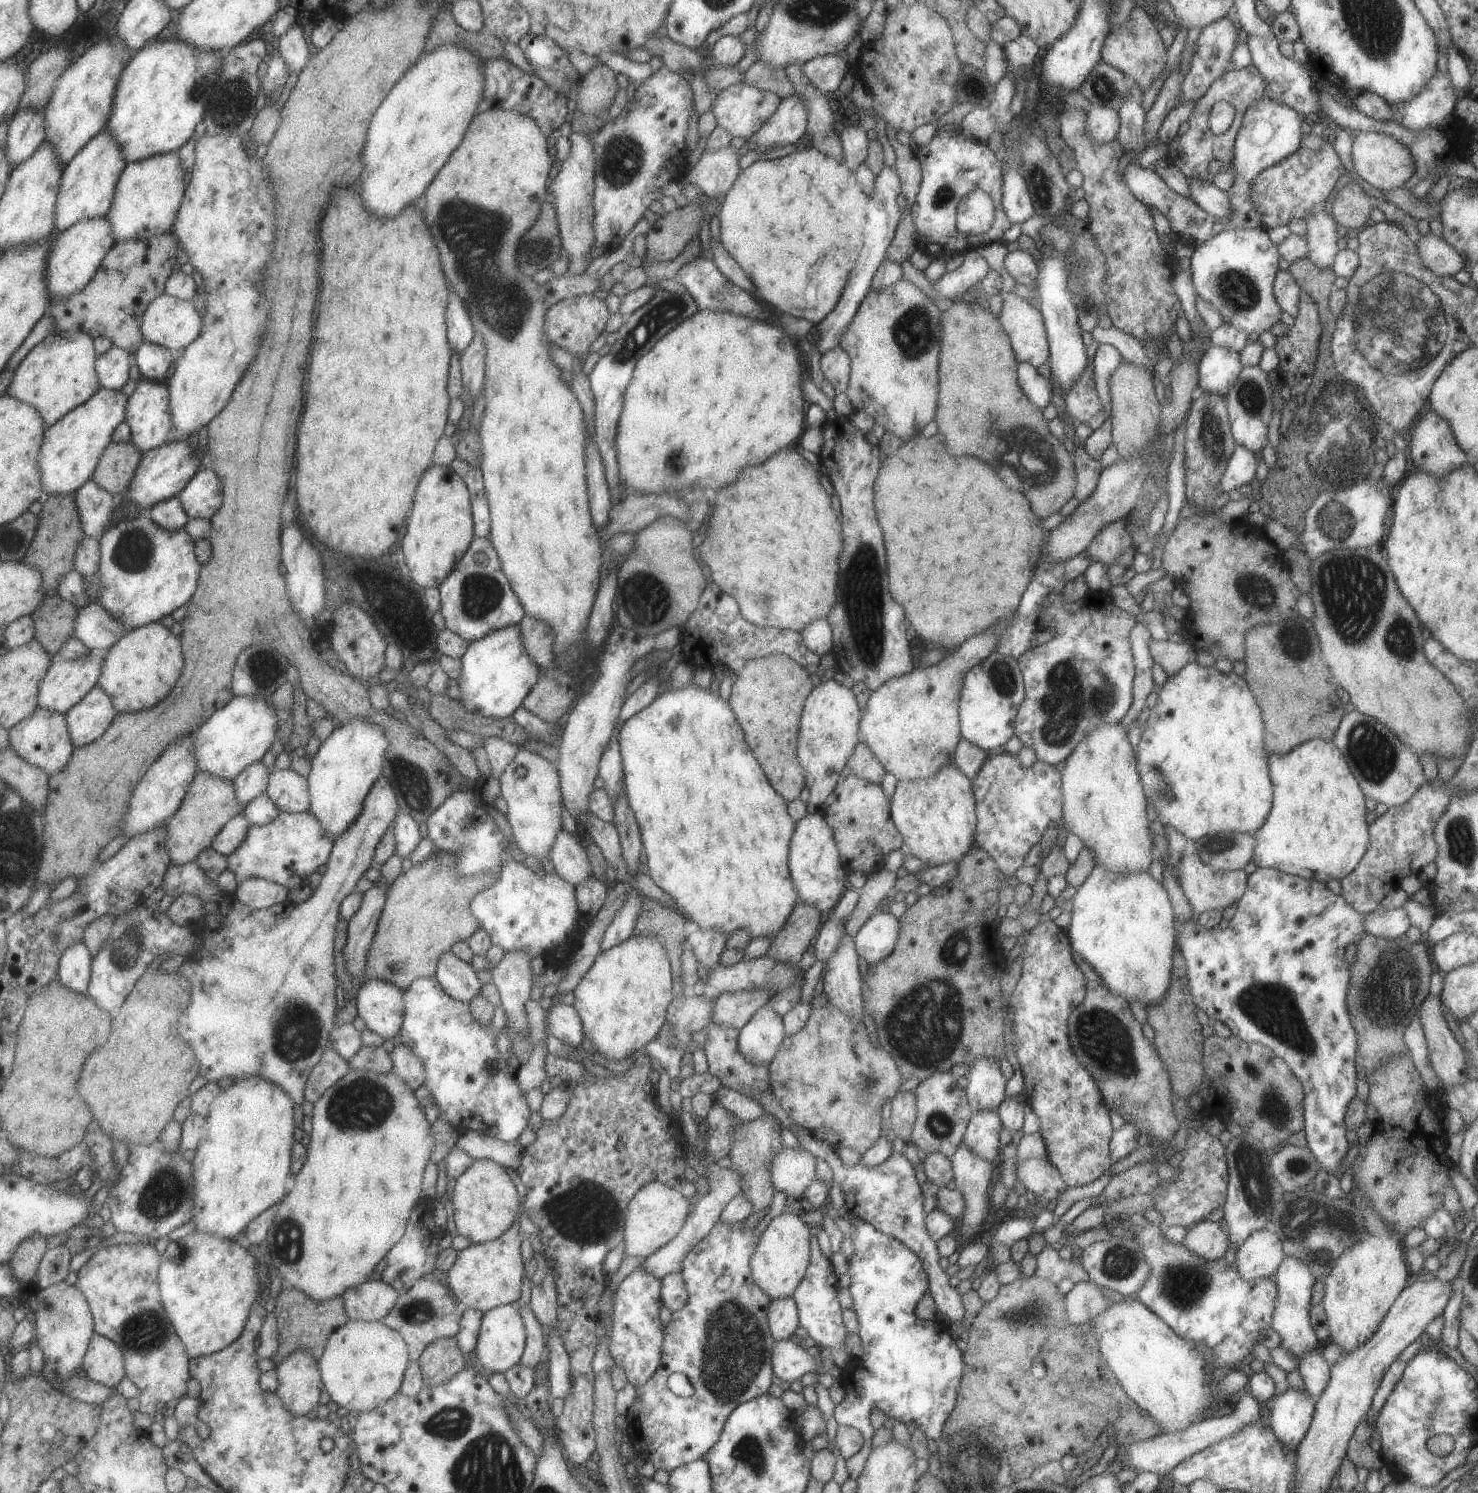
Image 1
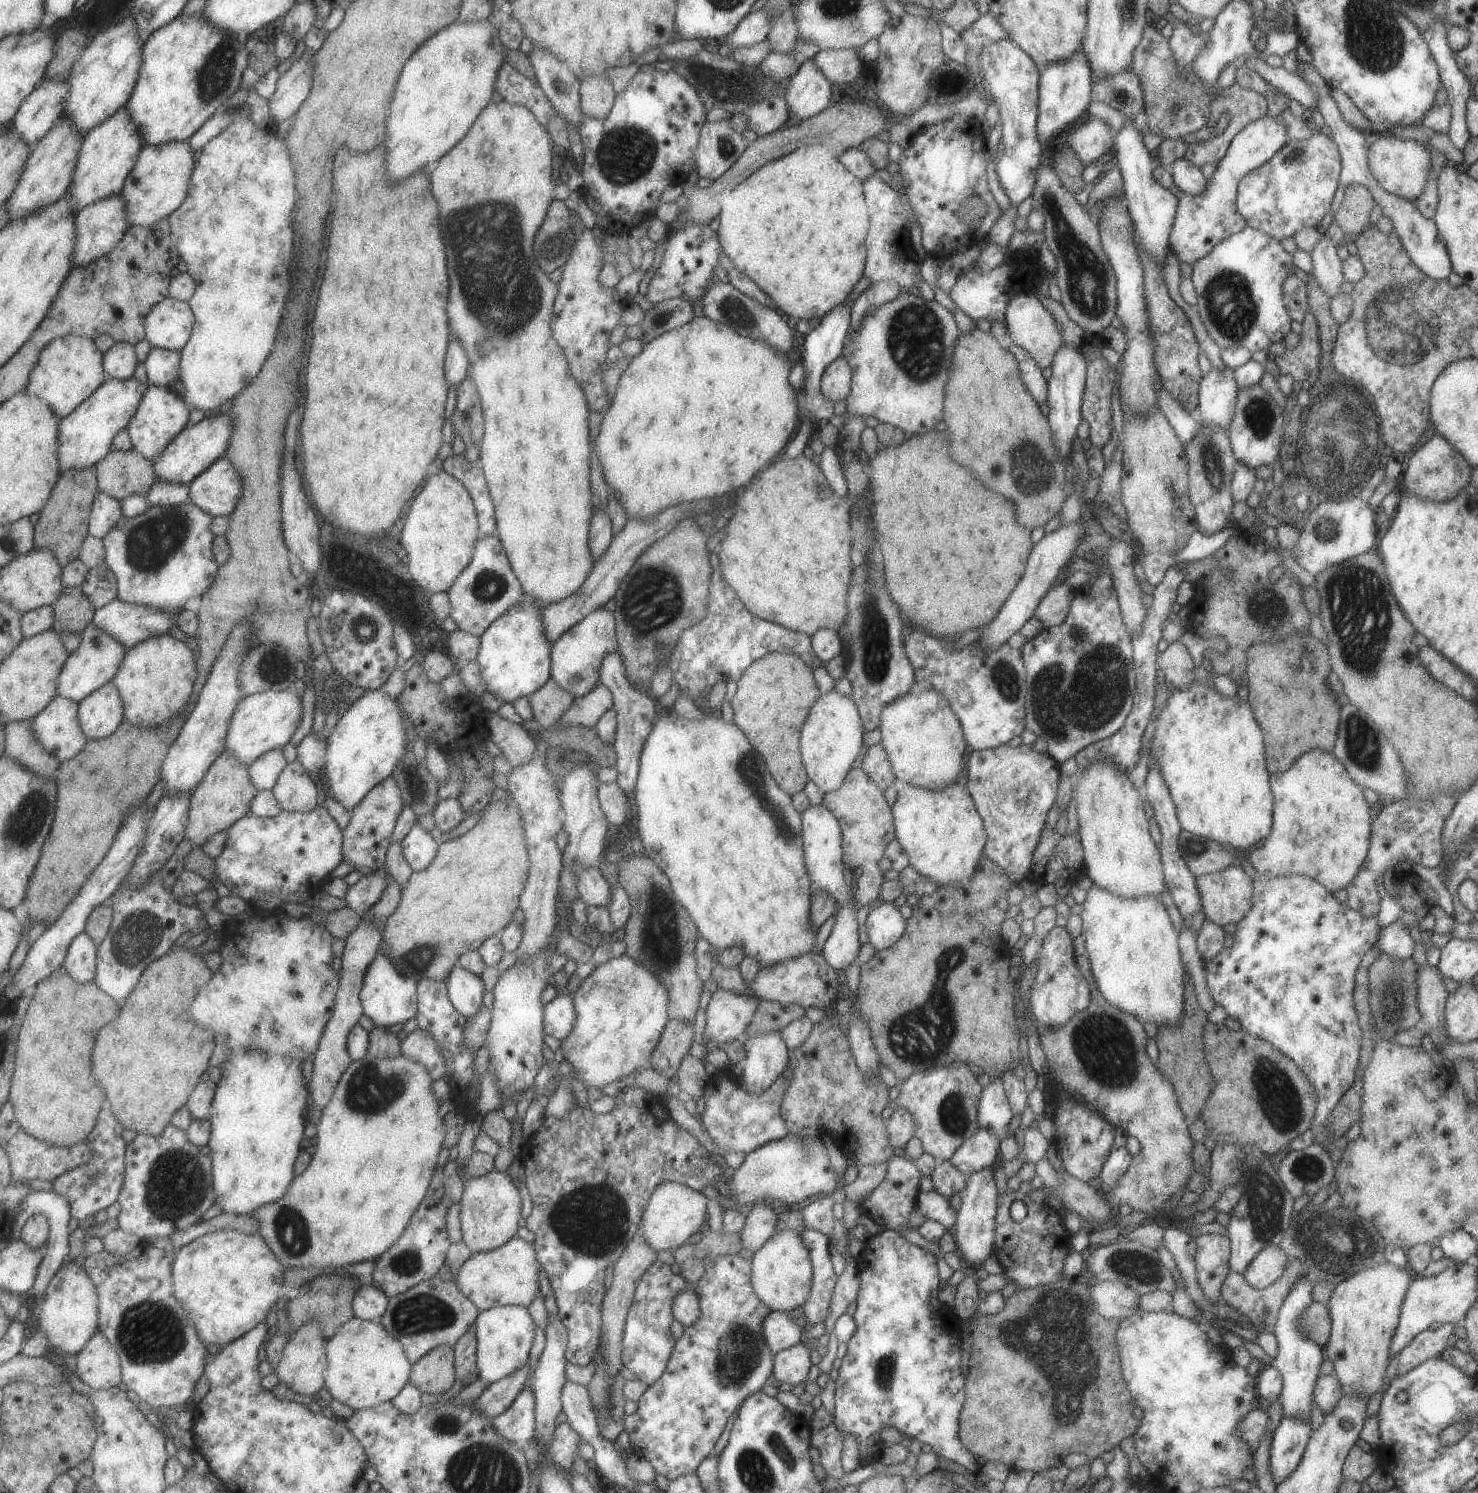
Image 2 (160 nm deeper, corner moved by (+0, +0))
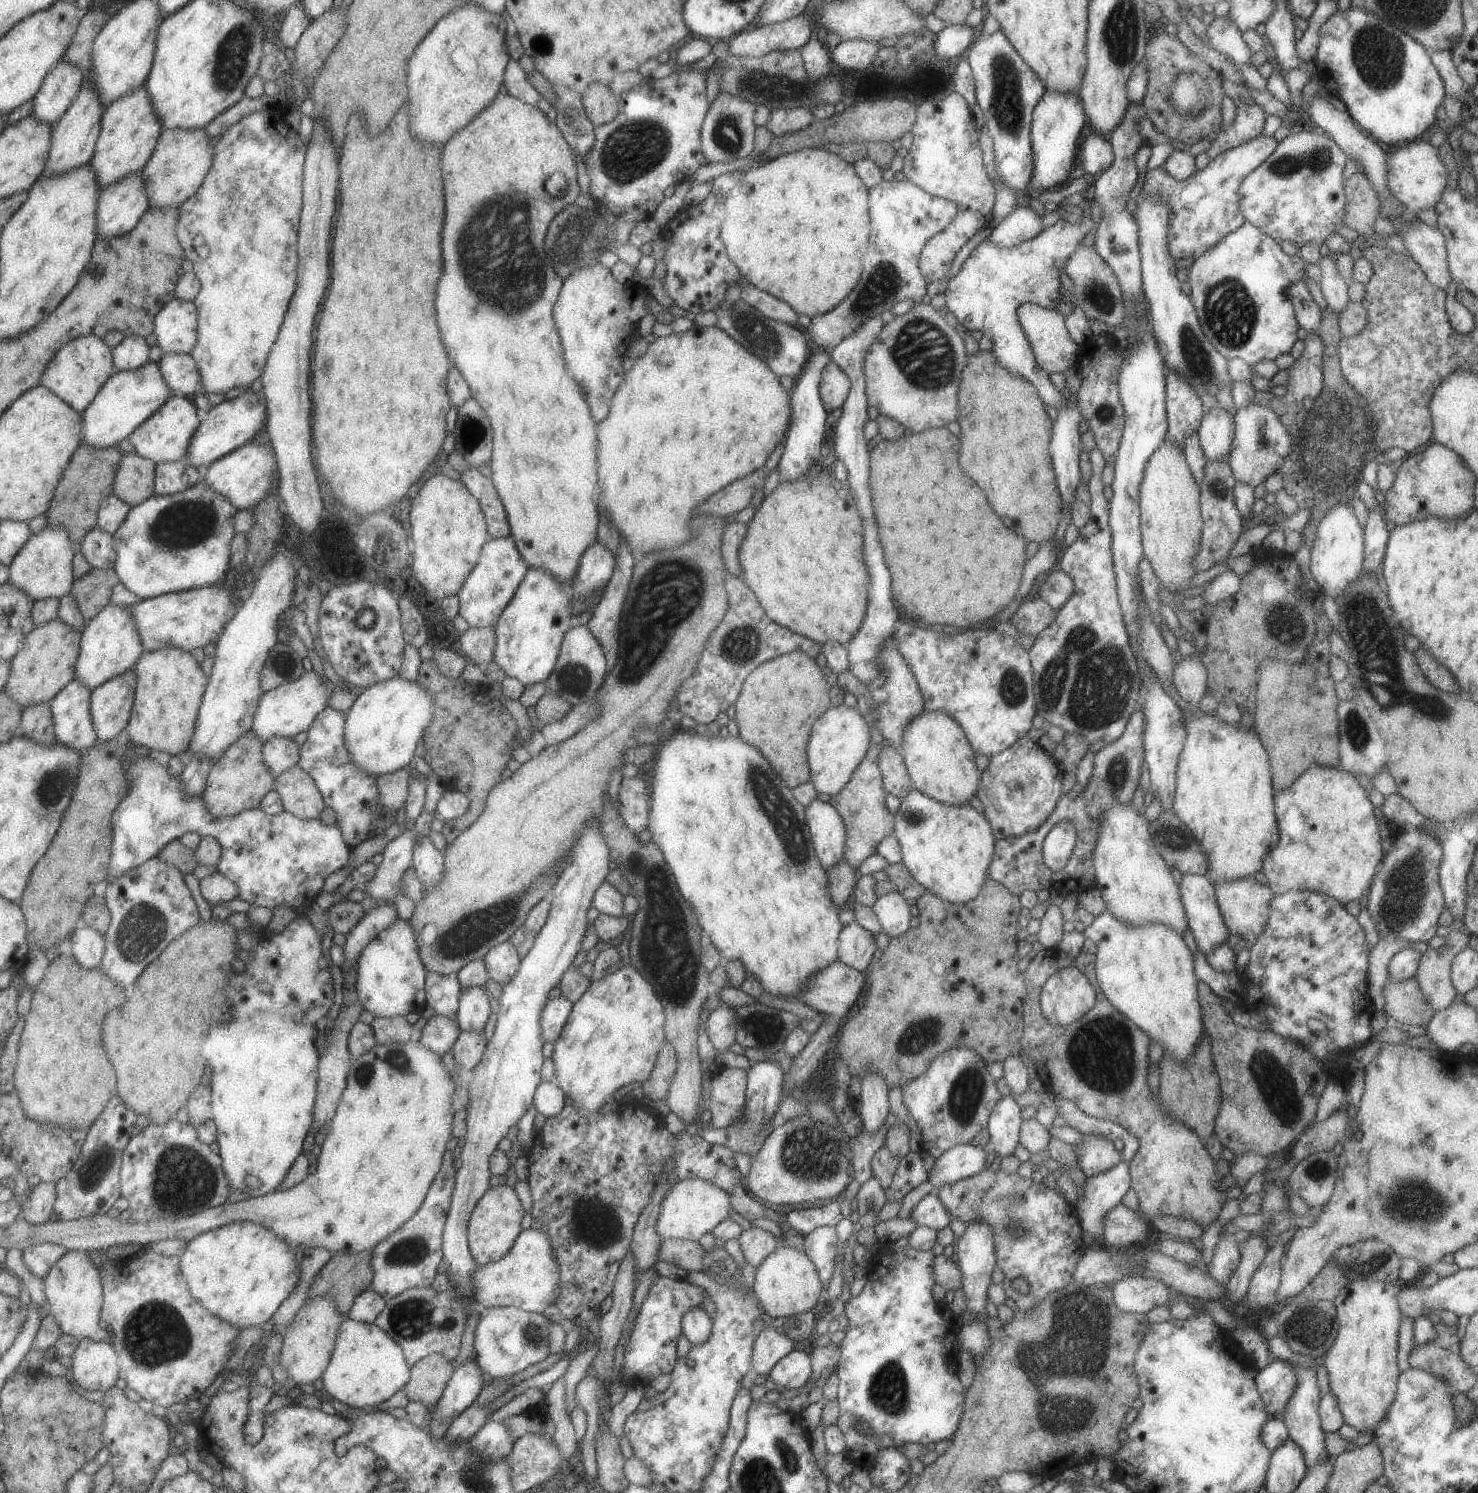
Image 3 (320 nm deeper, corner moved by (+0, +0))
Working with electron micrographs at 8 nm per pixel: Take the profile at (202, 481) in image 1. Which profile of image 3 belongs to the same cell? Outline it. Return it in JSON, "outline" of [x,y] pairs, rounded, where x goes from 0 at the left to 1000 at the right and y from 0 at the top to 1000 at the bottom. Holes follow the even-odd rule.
{"outline":[[[179,293],[179,296],[169,296],[165,299],[155,303],[153,305],[148,307],[141,311],[140,316],[136,322],[137,324],[141,326],[141,328],[150,331],[154,336],[160,342],[167,342],[173,340],[185,328],[187,330],[187,311],[186,311],[186,304],[183,301],[183,297]]]}

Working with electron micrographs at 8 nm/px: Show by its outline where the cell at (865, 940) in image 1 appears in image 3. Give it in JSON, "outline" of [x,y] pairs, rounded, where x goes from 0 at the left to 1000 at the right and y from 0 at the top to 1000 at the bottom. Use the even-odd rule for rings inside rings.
{"outline":[[[607,597],[593,601],[590,611],[597,626],[601,629],[608,628],[616,622],[615,617],[617,615],[615,611],[616,606],[616,605],[614,605],[614,603]]]}

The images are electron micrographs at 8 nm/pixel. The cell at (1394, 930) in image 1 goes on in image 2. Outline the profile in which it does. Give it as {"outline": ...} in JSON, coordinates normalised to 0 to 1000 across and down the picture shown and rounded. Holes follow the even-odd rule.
{"outline":[[[947,616],[934,622],[932,630],[934,636],[940,642],[951,643],[956,639],[957,631]]]}

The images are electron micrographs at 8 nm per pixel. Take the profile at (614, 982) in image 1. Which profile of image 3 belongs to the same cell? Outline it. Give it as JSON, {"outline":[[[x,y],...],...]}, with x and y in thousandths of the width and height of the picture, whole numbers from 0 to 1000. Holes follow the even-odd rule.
{"outline":[[[421,646],[413,652],[409,652],[405,656],[401,655],[397,663],[387,672],[374,702],[375,725],[394,745],[404,745],[405,742],[413,737],[413,733],[419,728],[438,724],[450,696],[450,679],[447,671],[439,658],[430,648]]]}

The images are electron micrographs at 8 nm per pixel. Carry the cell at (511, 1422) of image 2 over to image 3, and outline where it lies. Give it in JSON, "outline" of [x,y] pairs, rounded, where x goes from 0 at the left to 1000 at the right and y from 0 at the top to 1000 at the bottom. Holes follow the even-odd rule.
{"outline":[[[340,951],[329,952],[317,965],[319,971],[328,978],[338,978],[346,971],[348,964]]]}

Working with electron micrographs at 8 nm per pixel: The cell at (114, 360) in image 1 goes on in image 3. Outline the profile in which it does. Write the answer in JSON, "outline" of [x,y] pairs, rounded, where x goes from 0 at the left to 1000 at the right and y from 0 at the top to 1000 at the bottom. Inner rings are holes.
{"outline":[[[87,225],[77,233],[76,238],[79,248],[93,248],[101,243],[102,232],[99,230],[98,226]]]}

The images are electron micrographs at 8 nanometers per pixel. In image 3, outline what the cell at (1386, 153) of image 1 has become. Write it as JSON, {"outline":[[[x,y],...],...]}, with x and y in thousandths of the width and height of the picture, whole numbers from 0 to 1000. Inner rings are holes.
{"outline":[[[956,94],[951,98],[944,100],[943,102],[937,103],[938,110],[938,119],[937,125],[940,126],[940,130],[951,138],[955,142],[959,142],[964,139],[970,139],[974,135],[974,131],[978,126],[978,111],[972,104],[972,100],[965,95]]]}

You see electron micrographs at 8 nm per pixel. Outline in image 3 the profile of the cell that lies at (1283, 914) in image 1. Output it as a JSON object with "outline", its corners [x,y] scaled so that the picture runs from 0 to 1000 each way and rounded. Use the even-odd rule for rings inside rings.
{"outline":[[[869,596],[868,599],[861,599],[860,603],[859,603],[859,610],[857,610],[857,615],[856,615],[856,620],[853,623],[853,626],[850,628],[848,628],[848,631],[844,632],[844,638],[845,638],[845,642],[842,646],[842,649],[838,652],[840,654],[841,665],[840,666],[839,672],[843,676],[848,676],[848,678],[853,679],[853,682],[856,682],[857,685],[857,690],[867,694],[867,695],[872,695],[873,697],[878,698],[879,701],[882,701],[883,703],[894,714],[895,714],[895,718],[899,721],[899,722],[907,723],[907,724],[913,724],[913,717],[911,713],[907,713],[907,709],[910,705],[915,703],[917,701],[922,701],[924,698],[928,696],[927,683],[929,682],[929,678],[927,677],[927,671],[925,668],[925,656],[924,649],[925,643],[926,640],[926,634],[925,630],[924,630],[924,626],[921,622],[921,620],[918,618],[917,614],[914,613],[913,610],[910,610],[903,601],[899,600],[898,599],[894,599],[888,596]],[[892,683],[895,687],[898,689],[898,694],[895,691],[895,694],[891,694],[884,684]]]}

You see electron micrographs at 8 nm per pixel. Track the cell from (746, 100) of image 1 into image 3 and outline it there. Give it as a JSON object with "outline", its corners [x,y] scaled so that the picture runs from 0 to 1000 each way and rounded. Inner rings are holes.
{"outline":[[[527,72],[527,74],[522,74],[517,85],[524,91],[528,91],[528,90],[543,87],[551,80],[547,73]]]}

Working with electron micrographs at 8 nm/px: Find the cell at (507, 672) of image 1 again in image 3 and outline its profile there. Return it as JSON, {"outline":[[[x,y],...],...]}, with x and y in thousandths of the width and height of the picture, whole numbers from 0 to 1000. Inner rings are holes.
{"outline":[[[357,380],[355,386],[334,419],[334,443],[353,459],[369,456],[374,449],[381,425],[388,419],[386,396],[369,382]]]}

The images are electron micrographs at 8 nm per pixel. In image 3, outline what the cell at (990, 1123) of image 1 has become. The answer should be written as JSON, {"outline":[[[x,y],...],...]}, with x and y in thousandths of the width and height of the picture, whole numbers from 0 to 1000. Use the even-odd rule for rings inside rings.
{"outline":[[[648,767],[632,777],[628,789],[631,798],[638,793],[657,788],[666,782],[668,770],[665,768]]]}

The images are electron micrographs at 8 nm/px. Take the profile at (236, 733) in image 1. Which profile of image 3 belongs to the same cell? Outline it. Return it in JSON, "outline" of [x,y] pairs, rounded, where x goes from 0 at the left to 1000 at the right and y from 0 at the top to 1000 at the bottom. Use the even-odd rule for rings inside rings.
{"outline":[[[210,448],[206,449],[198,457],[178,463],[173,473],[168,492],[171,492],[171,494],[174,494],[177,498],[179,498],[182,494],[186,494],[186,493],[198,494],[203,490],[208,490],[212,481],[221,474],[221,468],[223,465],[219,458],[219,455]]]}

